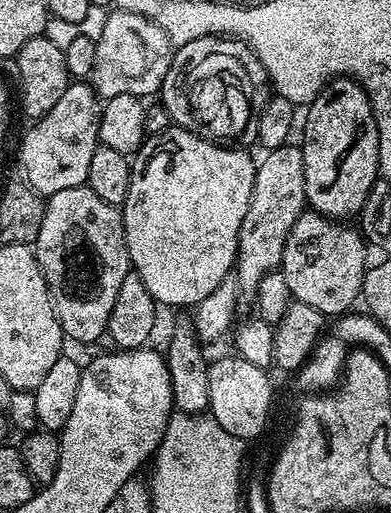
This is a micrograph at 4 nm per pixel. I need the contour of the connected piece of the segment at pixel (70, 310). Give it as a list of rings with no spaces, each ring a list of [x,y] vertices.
[[[88,186],[59,190],[54,196],[48,197],[35,251],[62,333],[77,344],[93,344],[100,336],[104,337],[111,310],[115,306],[115,297],[119,295],[119,286],[123,286],[123,278],[127,278],[131,271],[121,208],[103,201]]]

